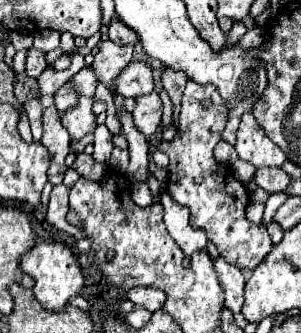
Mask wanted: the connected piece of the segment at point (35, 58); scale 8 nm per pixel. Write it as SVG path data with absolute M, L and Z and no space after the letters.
M31 47L29 53L27 53L27 69L25 69L27 75L33 77L33 79L37 79L45 67L47 67L45 53L43 51L37 51L35 47Z

